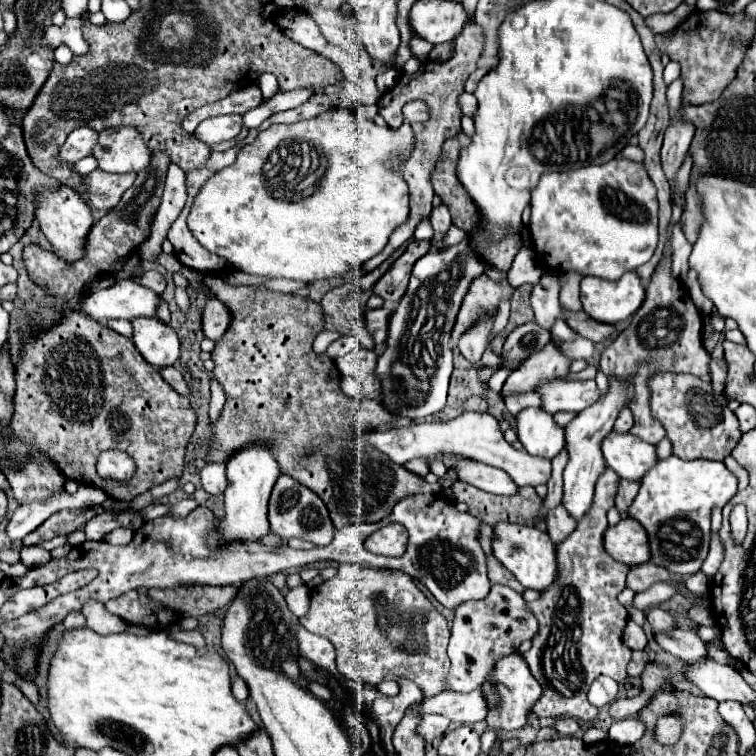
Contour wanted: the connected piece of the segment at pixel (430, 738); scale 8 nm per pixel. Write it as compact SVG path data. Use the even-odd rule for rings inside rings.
M432 714L422 718L422 722L418 724L418 734L424 738L426 744L432 744L436 738L444 736L444 732L448 730L448 724L450 722L446 722L446 718L438 718L438 714Z

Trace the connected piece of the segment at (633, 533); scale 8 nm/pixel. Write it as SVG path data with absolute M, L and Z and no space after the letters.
M622 518L616 526L608 526L604 532L604 550L618 562L636 566L650 560L650 548L646 532L634 518Z

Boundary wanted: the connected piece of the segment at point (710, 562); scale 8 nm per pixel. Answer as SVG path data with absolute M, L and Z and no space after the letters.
M714 534L714 536L712 536L712 542L710 542L710 552L708 552L708 556L706 556L704 564L702 564L702 572L704 572L708 578L712 578L712 576L716 574L716 570L720 568L722 560L724 560L724 550L722 550L722 548L724 548L724 546L722 546L720 536Z

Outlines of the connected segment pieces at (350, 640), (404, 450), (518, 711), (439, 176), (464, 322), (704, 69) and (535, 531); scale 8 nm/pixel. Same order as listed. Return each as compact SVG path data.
M340 564L334 578L312 588L310 610L300 618L300 624L312 634L324 636L334 644L338 670L352 680L378 686L384 680L400 682L406 678L416 682L424 696L434 696L446 690L446 678L450 672L450 658L446 654L446 642L450 638L448 622L418 590L414 580L400 570Z
M464 412L448 422L410 424L410 426L392 428L386 432L372 430L364 436L364 444L376 448L378 452L384 452L396 464L406 464L414 458L424 458L432 462L432 460L442 458L444 454L474 458L474 460L480 460L484 464L490 464L494 468L508 472L516 486L538 486L538 484L546 484L550 478L550 462L546 458L530 456L528 452L520 452L512 448L512 444L504 440L504 432L500 430L500 424L492 414Z
M510 654L508 658L502 658L490 676L490 682L498 686L498 692L502 696L502 706L498 710L490 710L486 724L498 734L498 742L502 742L502 734L508 734L510 730L518 730L528 722L528 716L532 714L532 706L540 700L542 696L542 686L540 682L532 676L530 668L526 666L524 658L520 654Z
M464 132L444 142L440 162L436 164L436 170L432 174L432 186L436 194L442 198L442 202L450 208L452 222L464 232L470 232L476 222L476 210L474 204L470 202L470 196L466 194L466 190L460 186L456 178L458 152L466 144L468 144L468 136Z
M482 274L482 278L476 278L470 284L466 302L462 302L462 310L458 312L458 322L454 324L454 340L458 340L458 336L478 320L478 314L484 314L486 310L496 312L498 302L504 296L512 296L512 286L508 282L492 282L486 274Z
M716 10L692 12L674 32L672 40L664 40L658 34L658 48L666 52L670 60L680 62L684 76L684 100L690 104L714 102L722 96L724 88L734 80L736 68L740 66L746 48L750 46L750 36L754 36L754 24L744 18L744 14L728 16Z
M502 520L494 526L494 536L496 536L496 540L492 542L494 556L516 576L516 580L524 588L542 592L546 586L550 586L556 574L556 562L554 562L554 544L550 542L544 530Z

